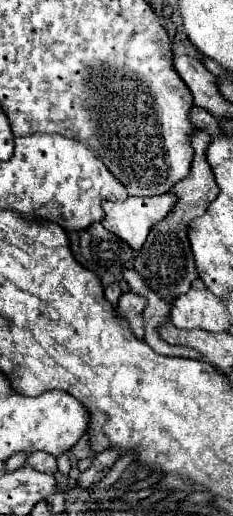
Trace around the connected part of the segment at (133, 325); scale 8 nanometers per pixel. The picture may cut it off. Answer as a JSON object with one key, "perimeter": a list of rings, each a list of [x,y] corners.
{"perimeter":[[[128,292],[128,294],[122,294],[120,296],[118,308],[116,308],[118,310],[118,316],[124,322],[128,322],[132,334],[138,340],[142,340],[142,336],[144,336],[144,326],[142,326],[142,310],[144,310],[144,306],[146,306],[146,300],[142,296]]]}

